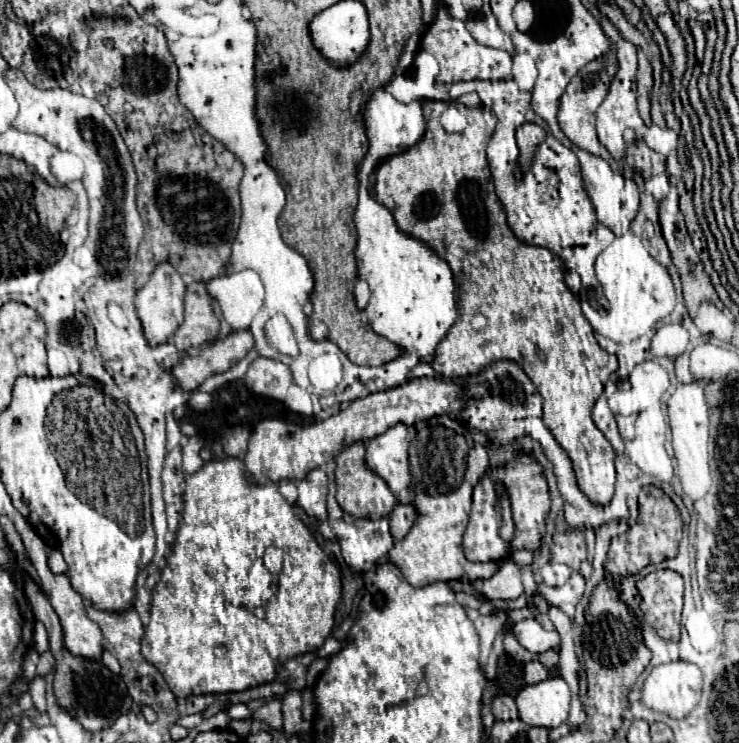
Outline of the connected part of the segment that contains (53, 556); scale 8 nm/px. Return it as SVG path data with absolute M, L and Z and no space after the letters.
M54 549L54 551L50 553L48 565L50 565L52 571L56 571L56 573L66 573L66 571L68 571L68 565L66 565L66 561L64 561L64 557L62 557L62 553L60 553L58 549Z

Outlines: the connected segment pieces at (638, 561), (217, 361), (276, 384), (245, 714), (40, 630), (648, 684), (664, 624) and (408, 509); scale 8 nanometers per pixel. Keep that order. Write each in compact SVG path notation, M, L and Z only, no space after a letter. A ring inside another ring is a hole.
M644 485L642 493L638 497L640 501L640 515L638 523L632 525L626 533L612 539L608 555L606 555L606 577L626 577L640 573L646 565L662 563L666 559L672 559L678 555L678 545L682 539L682 517L674 501L654 485Z
M248 329L232 331L228 337L202 347L198 355L182 357L182 361L172 369L172 375L176 377L178 385L184 391L194 391L210 375L224 373L236 361L244 359L244 355L252 351L252 347L254 347L254 337Z
M260 357L248 367L246 385L256 395L284 401L286 391L292 385L292 373L290 367L284 365L282 361Z
M232 705L232 707L228 707L226 709L226 713L228 713L228 717L230 719L248 719L250 715L252 715L252 711L246 707L246 705Z
M36 621L36 627L34 627L34 649L38 653L44 653L48 649L48 633L40 621Z
M686 661L666 663L654 667L648 679L644 681L642 703L658 713L670 715L672 719L684 719L698 705L700 691L702 691L702 671L694 663L686 663Z
M658 569L638 581L646 621L662 639L680 639L680 617L684 605L684 581L676 571Z
M398 503L394 507L394 511L390 513L390 531L392 531L392 537L396 541L400 541L402 537L406 537L406 533L410 531L410 527L414 525L416 521L416 509L414 505L404 505L404 503Z

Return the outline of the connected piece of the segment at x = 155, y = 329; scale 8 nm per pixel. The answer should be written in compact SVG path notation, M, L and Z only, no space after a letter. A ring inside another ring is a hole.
M158 263L148 283L136 295L136 311L144 327L144 335L152 345L164 343L170 335L174 335L176 327L184 321L184 291L186 283L182 275L170 263Z

